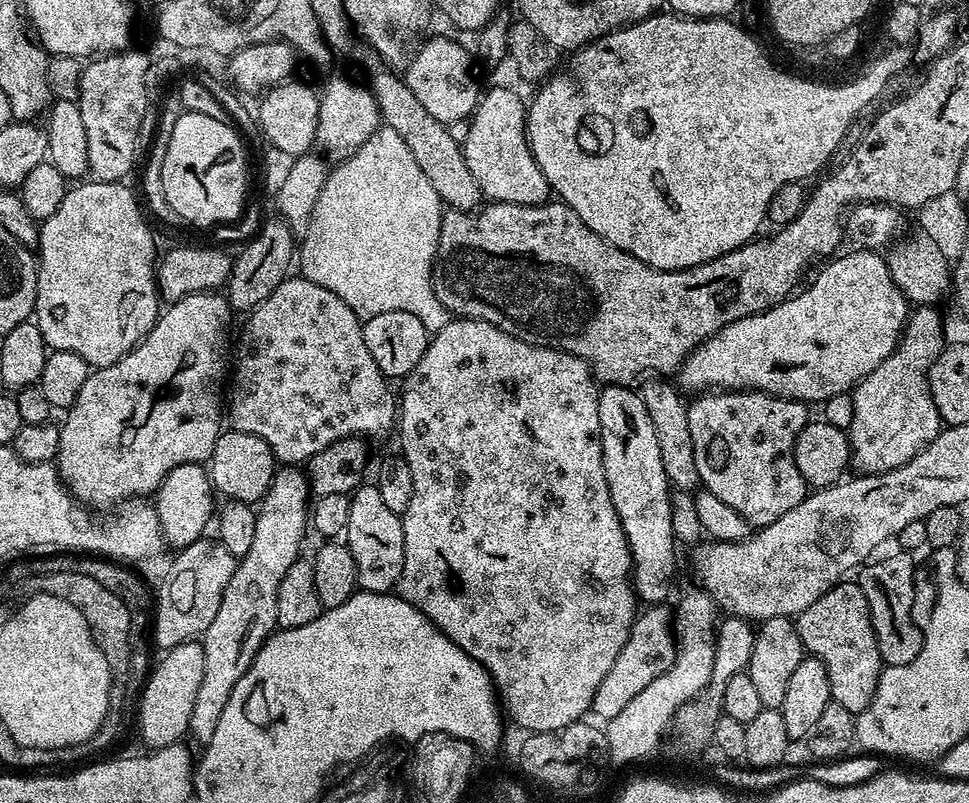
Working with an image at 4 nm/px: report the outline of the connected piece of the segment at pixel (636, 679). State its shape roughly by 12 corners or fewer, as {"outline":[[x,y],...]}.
{"outline":[[648,606],[590,709],[608,721],[674,666],[674,616]]}

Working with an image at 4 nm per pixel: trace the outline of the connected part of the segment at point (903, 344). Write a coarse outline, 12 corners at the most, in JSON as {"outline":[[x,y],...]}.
{"outline":[[913,307],[850,393],[851,467],[910,462],[942,421],[928,385],[940,310]]}

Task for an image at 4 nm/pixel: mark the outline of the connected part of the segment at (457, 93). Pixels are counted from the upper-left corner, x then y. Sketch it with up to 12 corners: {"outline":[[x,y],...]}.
{"outline":[[428,40],[402,72],[438,122],[468,120],[482,95],[473,57]]}

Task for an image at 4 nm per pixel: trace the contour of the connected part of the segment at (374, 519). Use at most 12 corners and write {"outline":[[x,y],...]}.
{"outline":[[375,483],[351,493],[346,543],[356,583],[391,593],[402,574],[402,517]]}

